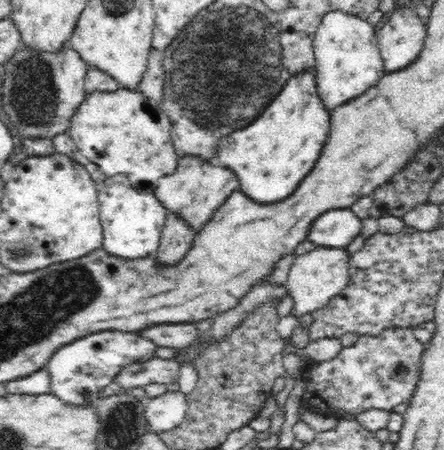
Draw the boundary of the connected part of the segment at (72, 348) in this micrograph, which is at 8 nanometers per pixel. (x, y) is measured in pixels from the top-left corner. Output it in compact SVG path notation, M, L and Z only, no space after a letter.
M105 331L86 336L61 347L47 362L49 388L68 407L92 407L102 390L114 382L128 364L146 362L154 357L159 346L148 337L136 333Z

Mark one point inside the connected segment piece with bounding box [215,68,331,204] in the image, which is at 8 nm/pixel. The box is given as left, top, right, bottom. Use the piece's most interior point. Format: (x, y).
(272, 155)

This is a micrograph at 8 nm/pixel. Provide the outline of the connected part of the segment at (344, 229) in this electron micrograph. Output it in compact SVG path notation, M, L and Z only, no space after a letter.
M351 208L330 210L312 224L308 241L317 247L345 249L361 234L362 219Z

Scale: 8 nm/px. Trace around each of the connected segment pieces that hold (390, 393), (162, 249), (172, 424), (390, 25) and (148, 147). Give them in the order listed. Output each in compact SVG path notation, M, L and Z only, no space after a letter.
M386 328L378 336L360 336L358 341L348 348L342 348L333 359L328 362L318 362L316 366L310 368L310 380L306 379L306 384L312 382L312 388L306 389L306 398L308 406L306 410L324 414L326 408L328 412L346 412L346 414L360 414L370 409L391 411L398 404L408 404L415 391L419 380L421 364L420 359L426 344L420 343L414 335L413 329L408 328Z
M176 213L169 214L161 236L161 244L155 254L157 261L166 264L166 260L172 260L172 264L178 264L192 248L196 235L197 232L183 217L177 216Z
M166 391L162 396L145 400L149 431L154 434L176 428L186 416L187 397L180 391Z
M414 6L395 9L377 36L385 71L396 72L410 66L422 52L426 34L426 21L416 14Z
M122 88L114 92L94 91L87 93L85 99L75 110L71 118L69 135L74 139L76 147L90 162L100 166L107 177L125 174L132 176L138 186L146 190L155 190L159 178L173 173L177 167L177 158L172 140L170 140L170 120L156 104L136 88Z

